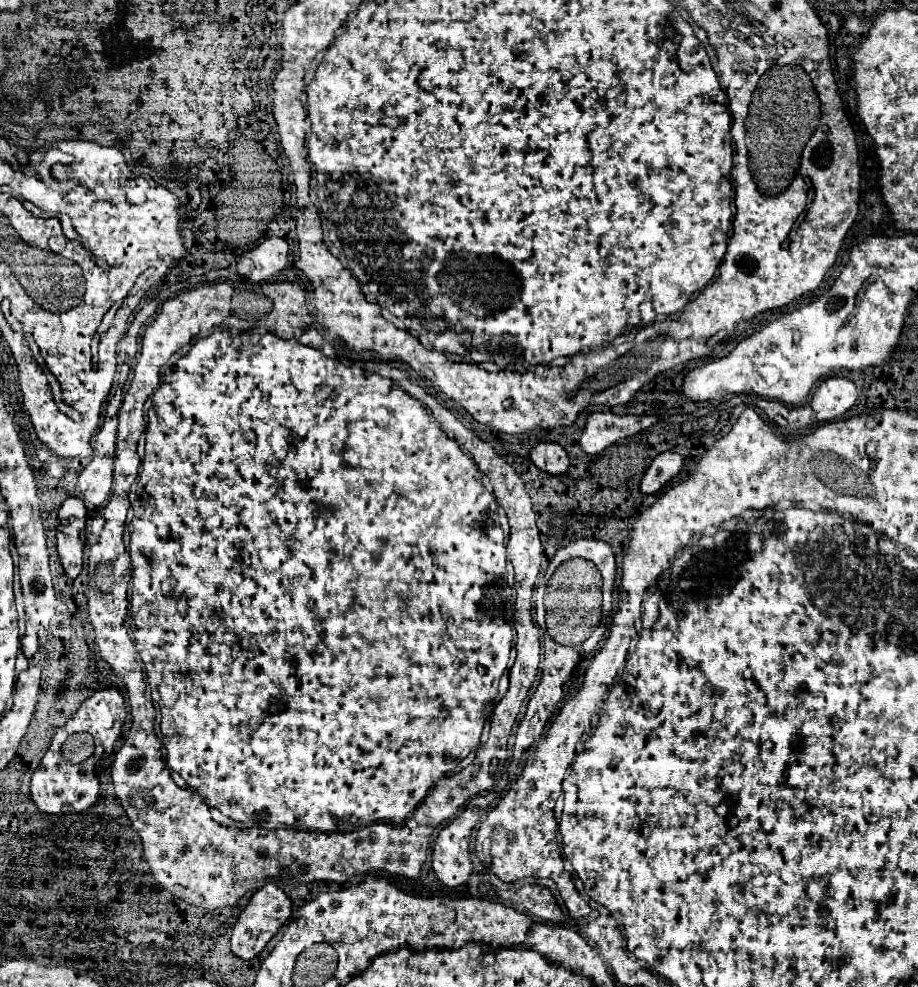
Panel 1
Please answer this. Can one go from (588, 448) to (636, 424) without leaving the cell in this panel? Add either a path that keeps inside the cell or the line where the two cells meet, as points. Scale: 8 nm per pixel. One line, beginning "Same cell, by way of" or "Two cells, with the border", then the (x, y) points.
Same cell, by way of (610, 434)

